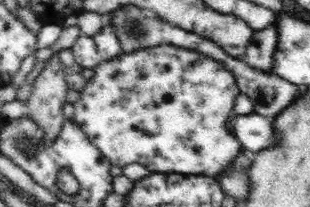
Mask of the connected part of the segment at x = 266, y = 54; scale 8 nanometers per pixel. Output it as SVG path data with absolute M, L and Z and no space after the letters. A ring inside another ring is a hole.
M274 25L255 30L249 39L243 60L250 67L269 73L273 66L273 55L276 53L277 43L277 31Z

